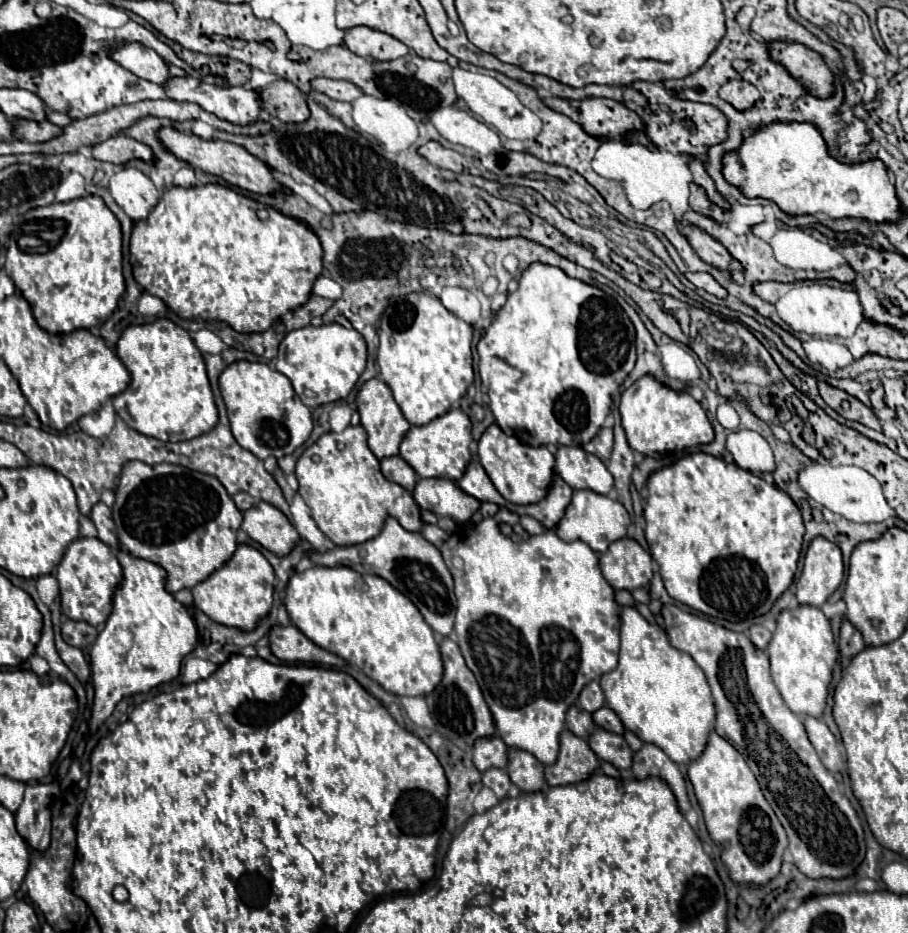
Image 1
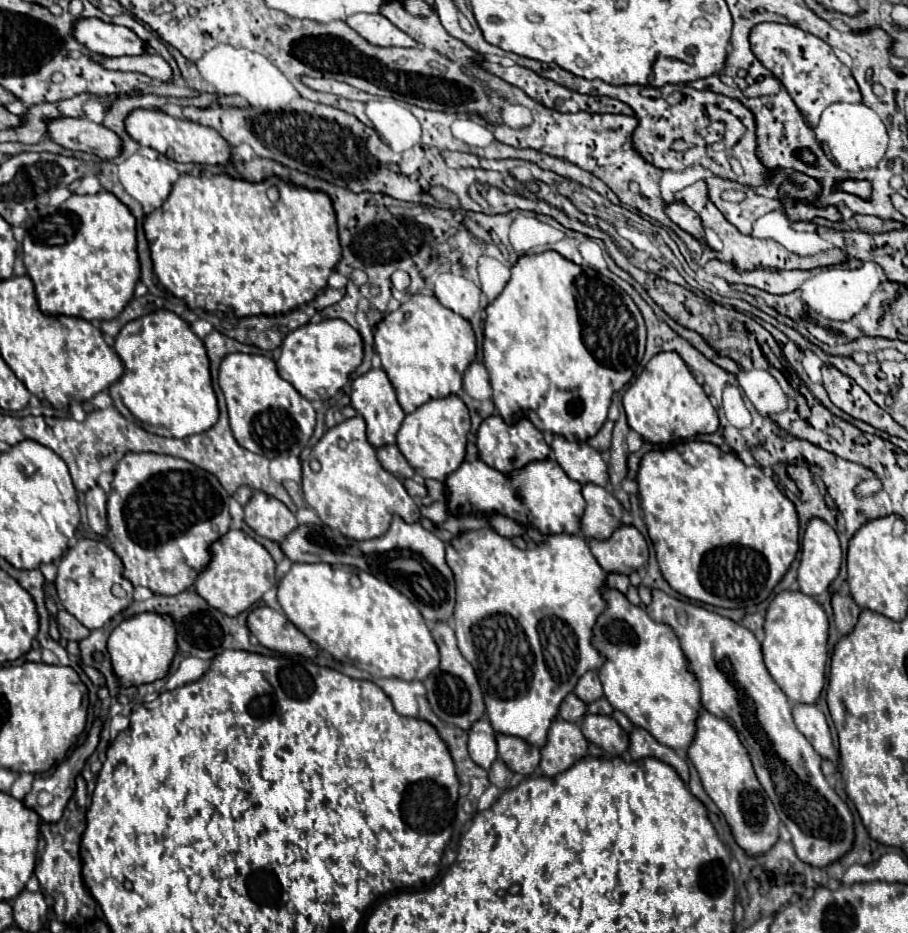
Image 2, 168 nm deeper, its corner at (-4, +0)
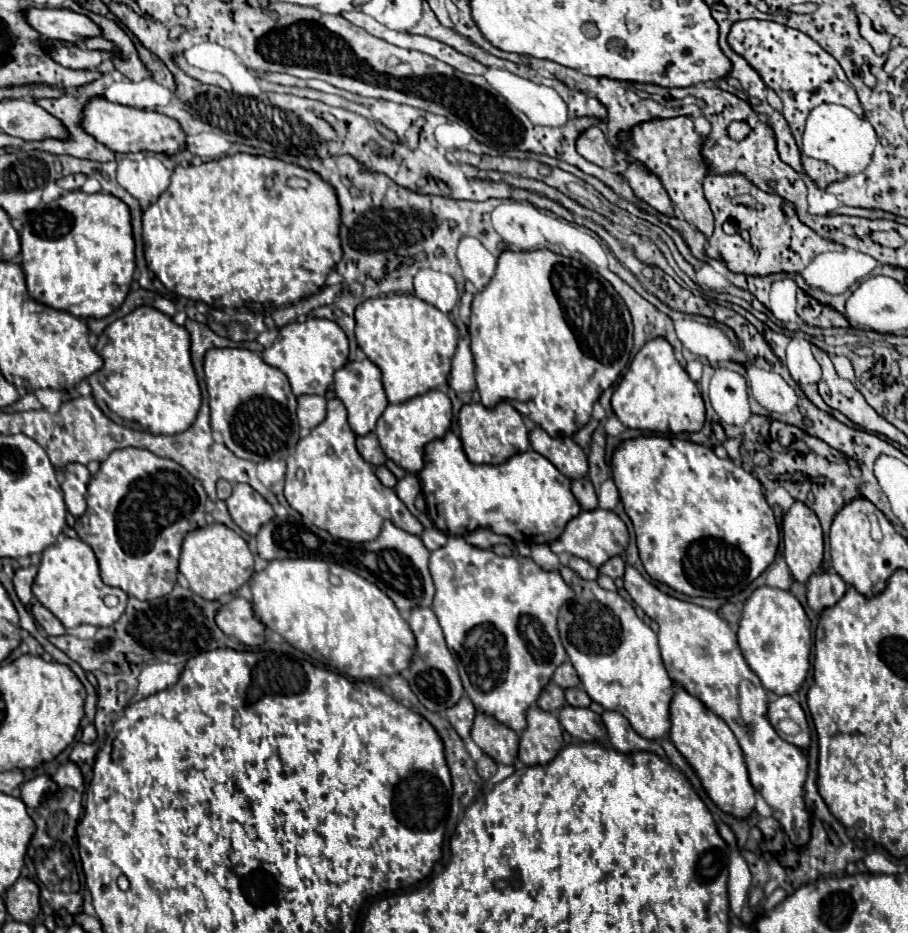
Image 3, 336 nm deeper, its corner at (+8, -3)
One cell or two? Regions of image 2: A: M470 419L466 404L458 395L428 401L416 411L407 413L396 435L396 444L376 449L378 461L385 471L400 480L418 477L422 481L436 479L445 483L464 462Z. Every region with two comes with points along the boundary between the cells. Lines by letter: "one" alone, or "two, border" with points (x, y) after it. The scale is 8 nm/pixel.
A: two, border (395, 444), (405, 460), (416, 476)

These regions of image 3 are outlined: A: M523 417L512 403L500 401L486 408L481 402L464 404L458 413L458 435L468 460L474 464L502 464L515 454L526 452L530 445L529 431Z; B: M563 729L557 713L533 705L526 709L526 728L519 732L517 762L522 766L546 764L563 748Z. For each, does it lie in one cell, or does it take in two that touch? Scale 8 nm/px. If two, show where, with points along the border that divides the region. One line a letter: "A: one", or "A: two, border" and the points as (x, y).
A: one
B: one

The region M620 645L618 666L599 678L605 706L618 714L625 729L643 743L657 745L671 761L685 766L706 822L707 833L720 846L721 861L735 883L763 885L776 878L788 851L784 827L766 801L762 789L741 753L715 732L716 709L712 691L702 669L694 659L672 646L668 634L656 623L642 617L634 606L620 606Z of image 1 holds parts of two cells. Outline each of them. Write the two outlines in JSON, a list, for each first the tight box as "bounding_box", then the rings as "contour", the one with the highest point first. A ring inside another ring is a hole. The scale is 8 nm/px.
[{"bounding_box":[598,606,716,766],"contour":[[[620,606],[620,620],[618,666],[598,679],[604,693],[605,706],[613,709],[625,729],[637,735],[643,743],[657,745],[671,761],[686,766],[700,756],[708,736],[714,730],[716,709],[710,685],[694,659],[673,647],[665,630],[642,617],[634,606]]]},{"bounding_box":[685,730,788,885],"contour":[[[712,730],[700,756],[685,766],[706,822],[707,833],[720,846],[721,861],[735,883],[763,885],[776,878],[788,851],[784,827],[766,801],[741,753]]]}]

